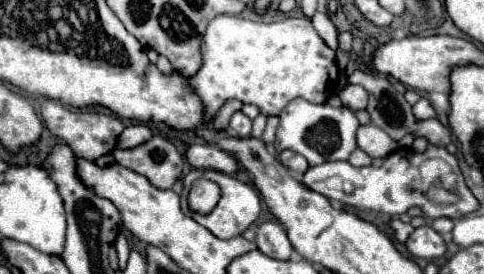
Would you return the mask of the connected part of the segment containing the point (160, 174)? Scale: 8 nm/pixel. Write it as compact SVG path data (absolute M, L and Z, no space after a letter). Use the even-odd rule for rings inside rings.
M161 135L133 149L115 149L113 157L115 163L145 175L159 189L171 189L183 173L181 153Z

